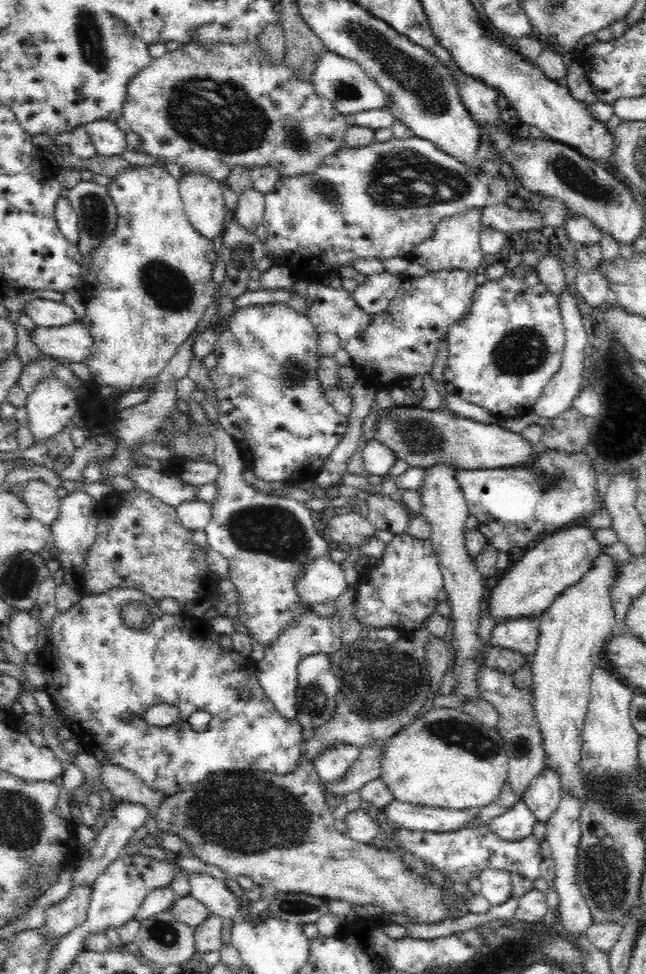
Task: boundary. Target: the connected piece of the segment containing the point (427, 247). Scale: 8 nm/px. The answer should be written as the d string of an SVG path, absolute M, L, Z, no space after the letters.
M468 209L460 216L445 218L440 221L435 226L432 237L416 246L408 256L405 256L406 260L410 261L410 263L420 264L422 268L432 272L454 269L477 272L480 270L480 262L486 258L479 245L481 234L480 214L482 214L482 209Z

